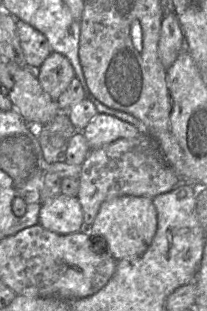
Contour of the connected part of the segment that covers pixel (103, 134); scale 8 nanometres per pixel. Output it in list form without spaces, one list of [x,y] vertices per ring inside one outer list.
[[[98,113],[82,131],[90,150],[101,148],[119,139],[136,138],[141,132],[145,131],[104,113]]]

